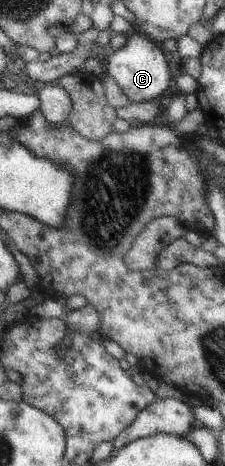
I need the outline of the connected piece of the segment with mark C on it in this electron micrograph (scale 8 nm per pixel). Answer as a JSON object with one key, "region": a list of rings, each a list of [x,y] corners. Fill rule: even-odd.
{"region":[[[133,28],[124,46],[104,61],[105,70],[116,80],[122,92],[133,102],[158,101],[160,96],[170,88],[173,71],[169,69],[164,51],[160,44],[147,38]]]}

